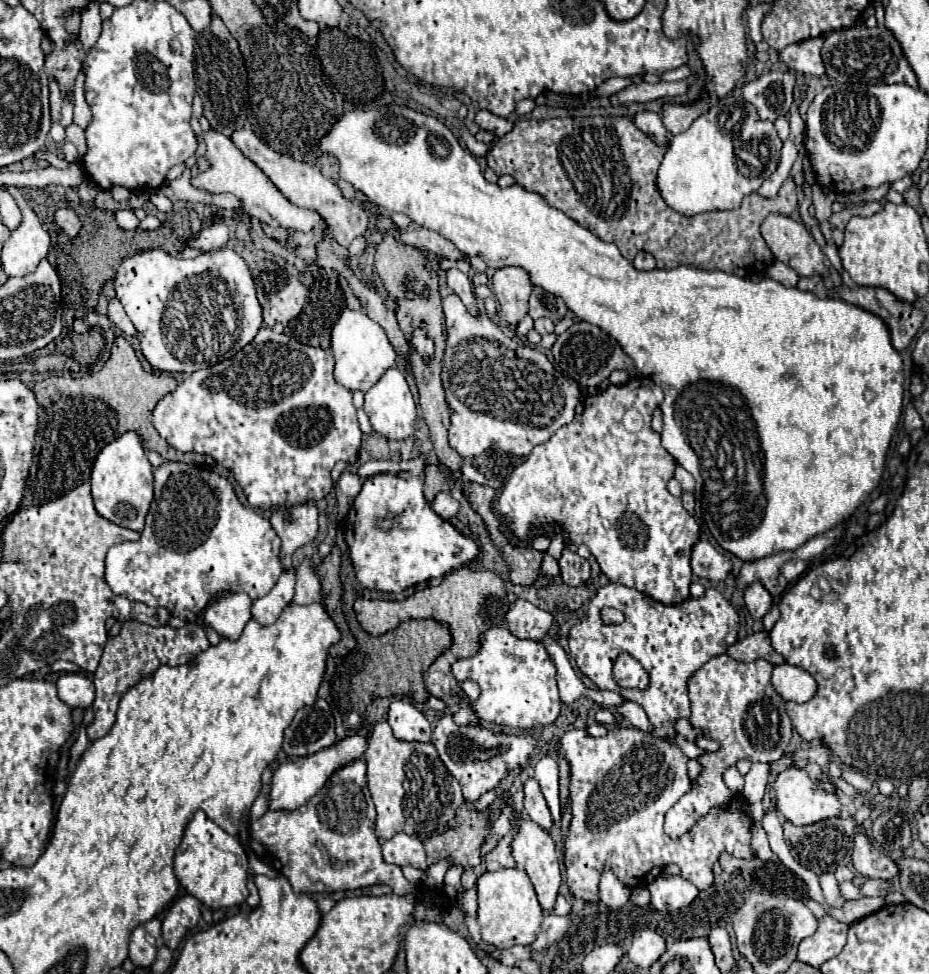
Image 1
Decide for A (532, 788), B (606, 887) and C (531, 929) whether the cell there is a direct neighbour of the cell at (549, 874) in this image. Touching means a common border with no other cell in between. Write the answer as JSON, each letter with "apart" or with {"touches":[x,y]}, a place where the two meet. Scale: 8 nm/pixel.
{"A":{"touches":[534,821]},"B":"apart","C":{"touches":[532,886]}}

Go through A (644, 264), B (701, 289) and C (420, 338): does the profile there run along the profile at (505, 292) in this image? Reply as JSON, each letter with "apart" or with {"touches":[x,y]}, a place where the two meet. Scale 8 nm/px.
{"A":"apart","B":{"touches":[518,266]},"C":"apart"}

